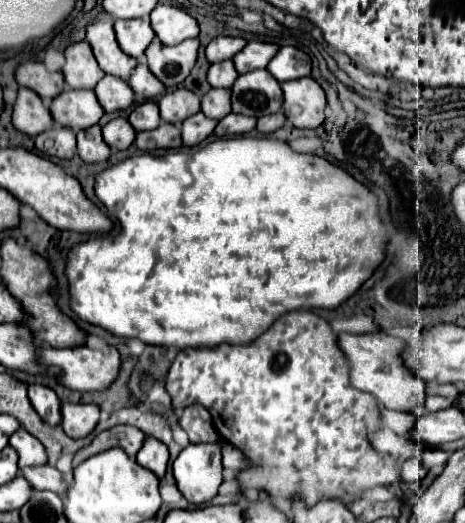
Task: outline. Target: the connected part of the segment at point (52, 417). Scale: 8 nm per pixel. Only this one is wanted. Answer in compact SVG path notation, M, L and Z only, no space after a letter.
M32 384L28 388L28 398L46 424L50 426L60 424L60 400L52 388L42 384Z

